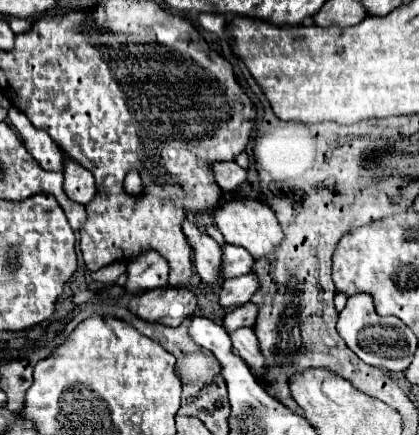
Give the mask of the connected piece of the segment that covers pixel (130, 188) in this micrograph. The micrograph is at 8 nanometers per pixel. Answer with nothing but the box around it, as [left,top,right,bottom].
[124,170,142,196]

